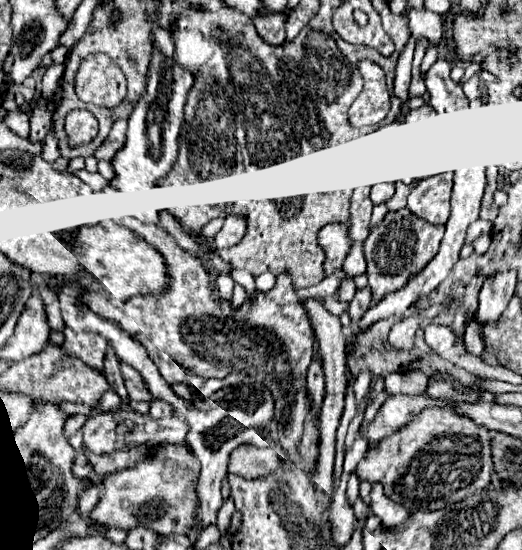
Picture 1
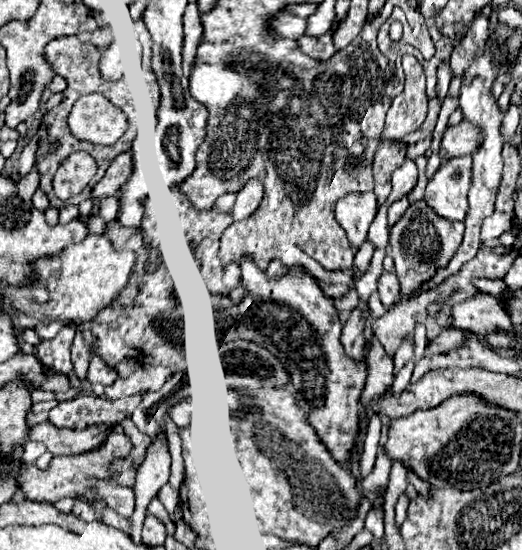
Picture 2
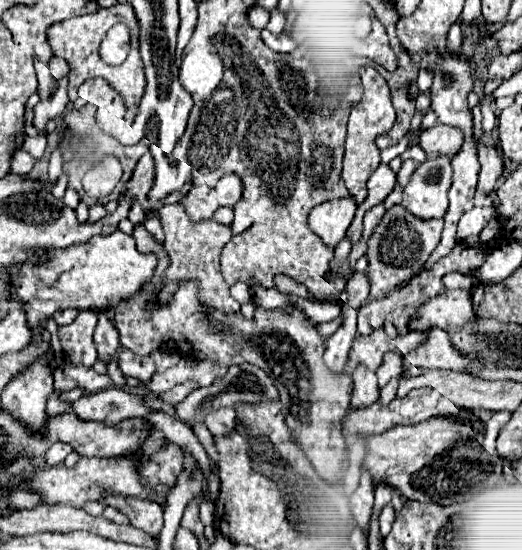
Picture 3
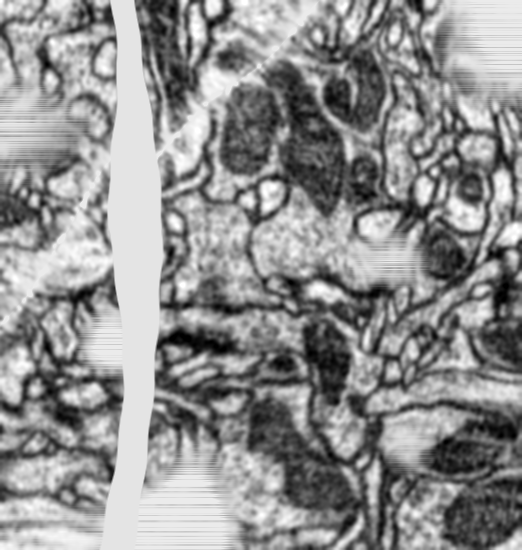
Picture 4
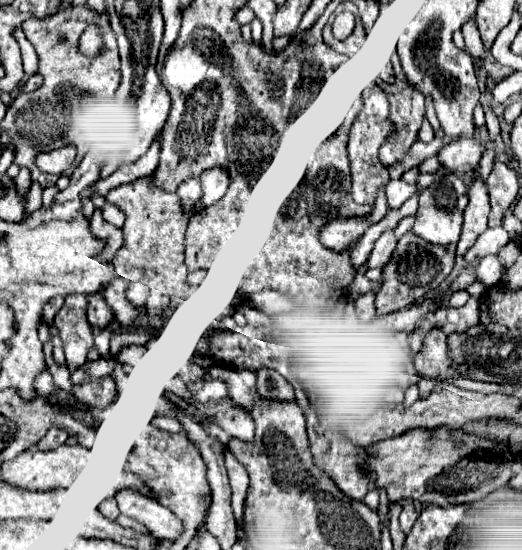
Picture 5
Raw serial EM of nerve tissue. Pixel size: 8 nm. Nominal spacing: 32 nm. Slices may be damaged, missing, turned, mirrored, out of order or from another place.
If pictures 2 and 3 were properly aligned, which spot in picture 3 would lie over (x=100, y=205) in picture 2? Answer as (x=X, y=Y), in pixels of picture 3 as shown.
(x=126, y=206)

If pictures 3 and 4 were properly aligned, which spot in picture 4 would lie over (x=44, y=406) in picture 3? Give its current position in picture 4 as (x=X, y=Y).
(x=26, y=396)

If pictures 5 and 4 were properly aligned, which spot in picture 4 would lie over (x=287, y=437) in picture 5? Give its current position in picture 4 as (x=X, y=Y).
(x=283, y=408)

